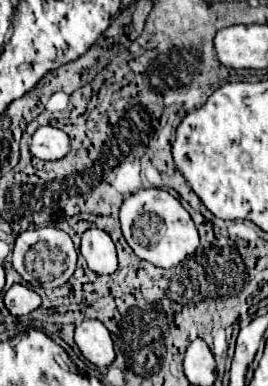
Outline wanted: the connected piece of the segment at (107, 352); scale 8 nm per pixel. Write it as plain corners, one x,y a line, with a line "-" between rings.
85,319
83,323
79,323
75,329
75,343
85,359
89,359
97,367
109,367
115,361
111,335
101,321

